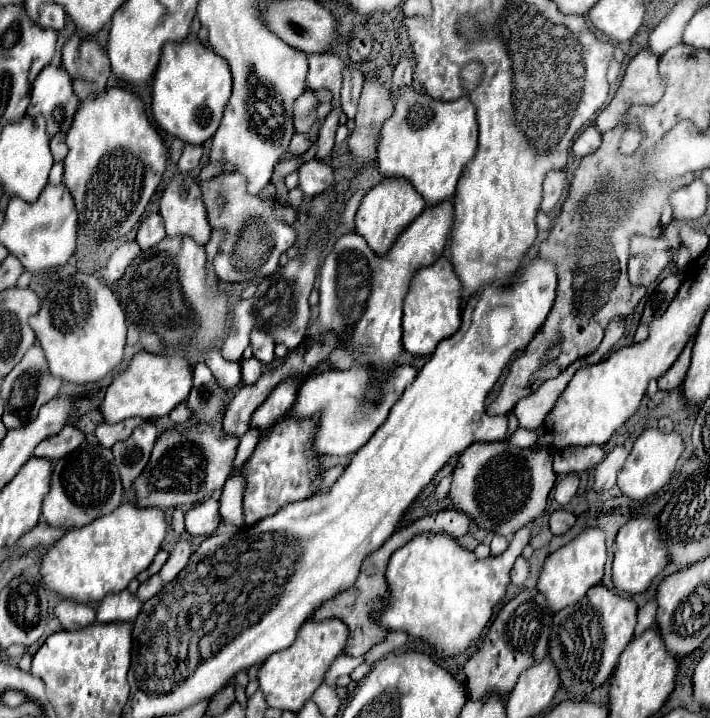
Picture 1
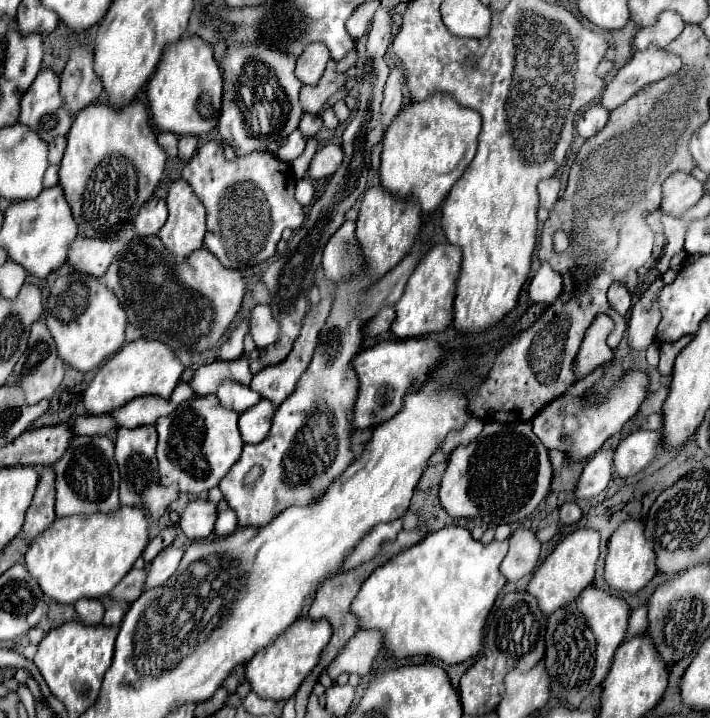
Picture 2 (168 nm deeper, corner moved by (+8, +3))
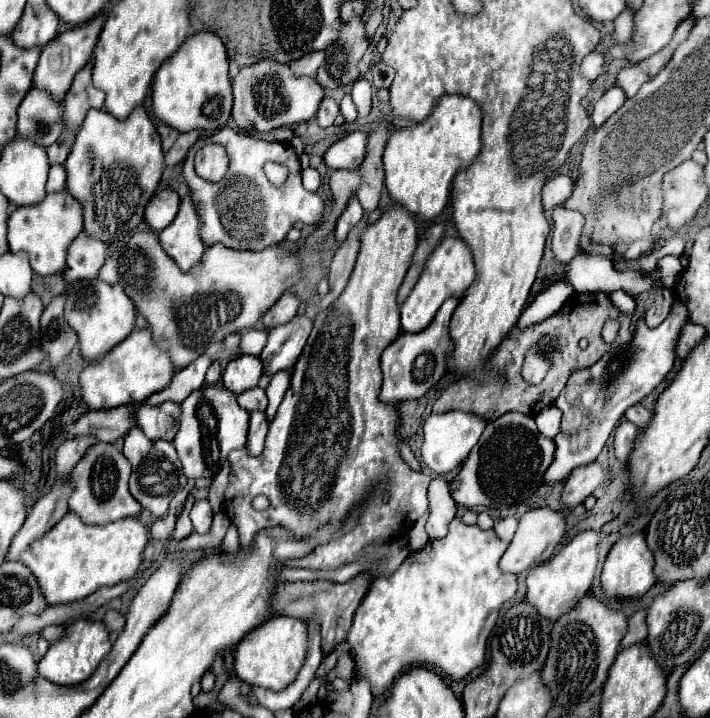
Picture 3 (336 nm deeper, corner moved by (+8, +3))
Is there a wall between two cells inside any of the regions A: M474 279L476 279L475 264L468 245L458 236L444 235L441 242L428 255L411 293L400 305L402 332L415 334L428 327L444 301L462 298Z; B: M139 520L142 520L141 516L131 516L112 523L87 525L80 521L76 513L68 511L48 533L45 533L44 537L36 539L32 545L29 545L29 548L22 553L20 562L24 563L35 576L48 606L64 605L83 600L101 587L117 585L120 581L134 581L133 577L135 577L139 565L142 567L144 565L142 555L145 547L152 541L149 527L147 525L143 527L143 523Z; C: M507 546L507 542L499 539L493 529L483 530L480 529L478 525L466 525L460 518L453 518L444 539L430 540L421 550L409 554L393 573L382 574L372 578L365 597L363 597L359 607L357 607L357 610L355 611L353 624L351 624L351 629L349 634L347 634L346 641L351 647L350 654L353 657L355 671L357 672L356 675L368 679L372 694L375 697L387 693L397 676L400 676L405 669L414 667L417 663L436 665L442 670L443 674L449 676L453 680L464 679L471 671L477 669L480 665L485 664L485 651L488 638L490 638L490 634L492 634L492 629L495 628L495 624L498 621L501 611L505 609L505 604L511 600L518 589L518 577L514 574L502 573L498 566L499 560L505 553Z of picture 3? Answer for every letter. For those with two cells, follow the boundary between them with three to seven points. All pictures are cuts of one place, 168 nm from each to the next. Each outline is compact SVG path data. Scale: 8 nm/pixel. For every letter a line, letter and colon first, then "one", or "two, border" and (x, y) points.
A: one
B: one
C: one

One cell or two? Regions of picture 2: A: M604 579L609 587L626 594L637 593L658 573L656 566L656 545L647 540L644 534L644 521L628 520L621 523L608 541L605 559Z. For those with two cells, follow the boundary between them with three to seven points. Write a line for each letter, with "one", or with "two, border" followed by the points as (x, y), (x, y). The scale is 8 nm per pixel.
A: one

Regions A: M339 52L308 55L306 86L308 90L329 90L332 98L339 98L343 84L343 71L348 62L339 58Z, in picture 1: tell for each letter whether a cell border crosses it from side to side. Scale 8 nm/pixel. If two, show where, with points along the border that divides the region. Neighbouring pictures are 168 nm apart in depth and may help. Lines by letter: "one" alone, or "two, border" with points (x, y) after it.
A: one

